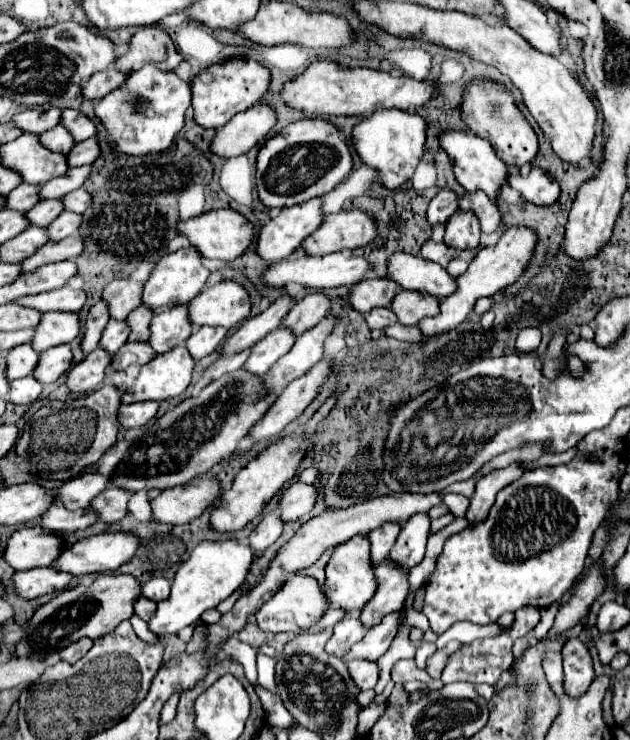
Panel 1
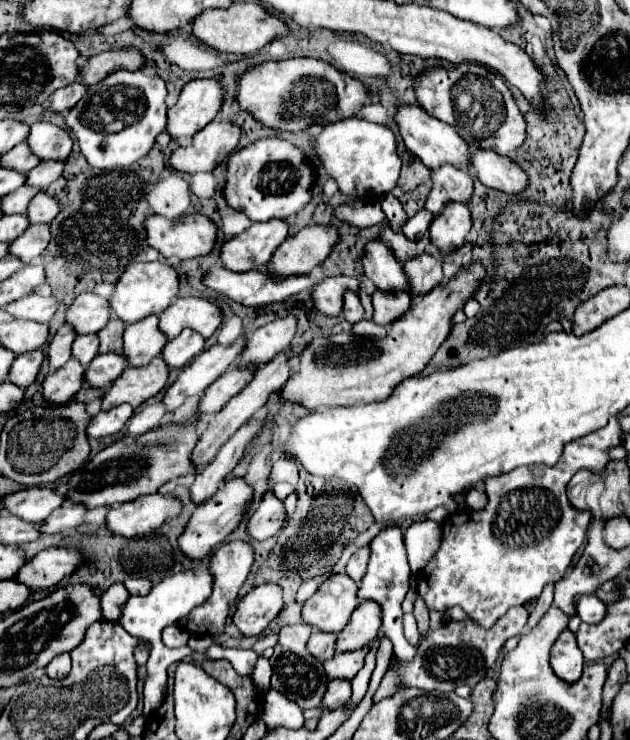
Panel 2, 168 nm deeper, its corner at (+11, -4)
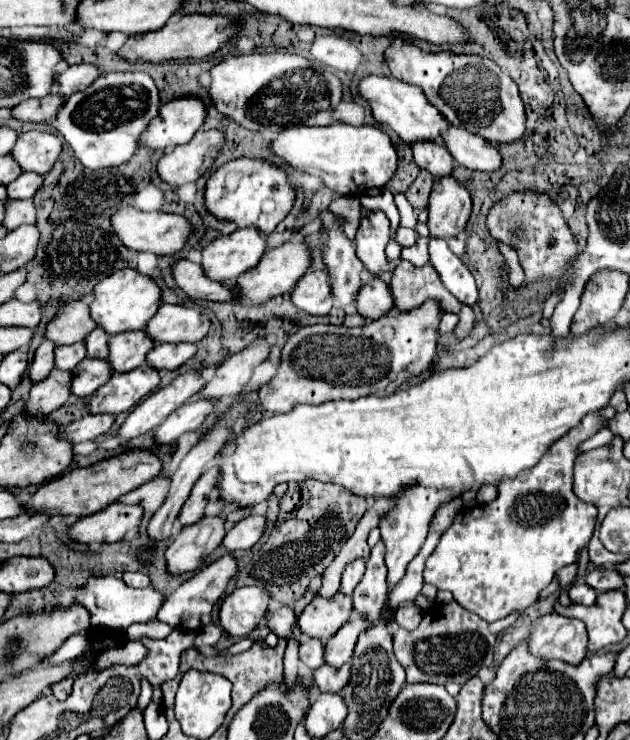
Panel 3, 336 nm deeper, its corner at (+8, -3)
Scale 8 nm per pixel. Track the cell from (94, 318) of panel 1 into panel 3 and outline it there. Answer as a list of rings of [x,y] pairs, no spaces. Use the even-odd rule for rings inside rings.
[[[44,340],[38,350],[34,360],[28,366],[28,378],[32,382],[40,382],[46,378],[46,374],[50,374],[50,370],[54,368],[54,344]]]

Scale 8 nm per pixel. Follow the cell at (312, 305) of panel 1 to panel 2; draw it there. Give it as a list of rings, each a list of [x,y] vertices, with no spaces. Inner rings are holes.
[[[285,315],[249,333],[239,365],[245,367],[245,365],[257,365],[257,363],[271,361],[277,353],[285,351],[291,345],[295,331],[297,331],[297,319],[293,319],[293,315]]]

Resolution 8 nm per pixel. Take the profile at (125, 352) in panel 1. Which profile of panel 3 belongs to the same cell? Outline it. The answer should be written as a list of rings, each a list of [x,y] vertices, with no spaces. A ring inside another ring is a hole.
[[[84,358],[80,366],[72,372],[72,394],[88,398],[100,388],[108,378],[112,378],[114,370],[110,368],[108,362],[98,360],[98,358]]]

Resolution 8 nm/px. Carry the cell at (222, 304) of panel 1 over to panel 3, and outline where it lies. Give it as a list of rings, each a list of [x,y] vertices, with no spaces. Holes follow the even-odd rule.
[[[160,304],[144,332],[154,342],[200,342],[210,330],[210,320],[200,308]]]

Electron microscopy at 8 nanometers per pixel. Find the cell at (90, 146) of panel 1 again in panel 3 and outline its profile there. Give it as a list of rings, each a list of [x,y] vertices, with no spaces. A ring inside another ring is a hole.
[[[20,174],[16,180],[12,180],[6,190],[8,190],[8,198],[10,200],[28,200],[34,196],[34,192],[40,188],[42,184],[42,176],[40,174]]]

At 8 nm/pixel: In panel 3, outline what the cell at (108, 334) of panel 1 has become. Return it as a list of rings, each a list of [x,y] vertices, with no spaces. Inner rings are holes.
[[[82,342],[56,348],[56,368],[58,370],[68,370],[70,372],[84,358],[86,358],[86,348],[84,348]]]

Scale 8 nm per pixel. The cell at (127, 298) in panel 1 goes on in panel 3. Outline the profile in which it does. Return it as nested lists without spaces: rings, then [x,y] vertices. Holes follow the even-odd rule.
[[[78,300],[78,302],[70,302],[70,304],[62,306],[62,310],[58,310],[58,314],[46,324],[44,338],[54,342],[56,346],[74,344],[74,342],[80,342],[94,328],[96,328],[96,322],[92,322],[92,318],[90,318],[88,304]]]

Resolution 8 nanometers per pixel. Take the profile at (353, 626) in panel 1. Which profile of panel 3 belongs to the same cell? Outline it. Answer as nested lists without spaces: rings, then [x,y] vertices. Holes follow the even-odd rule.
[[[306,638],[300,642],[298,654],[300,654],[300,660],[314,670],[324,664],[324,642],[320,642],[318,638]]]

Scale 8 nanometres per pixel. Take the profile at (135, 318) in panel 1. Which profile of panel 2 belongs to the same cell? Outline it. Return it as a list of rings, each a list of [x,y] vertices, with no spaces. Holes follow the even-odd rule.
[[[111,317],[111,321],[97,333],[101,339],[101,353],[109,353],[115,351],[119,353],[123,343],[121,343],[121,335],[125,331],[125,323],[121,323],[121,319]]]

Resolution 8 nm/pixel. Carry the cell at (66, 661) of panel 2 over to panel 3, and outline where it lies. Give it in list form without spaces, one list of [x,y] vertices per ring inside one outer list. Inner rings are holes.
[[[66,678],[66,680],[62,680],[62,682],[58,682],[58,684],[52,686],[52,694],[54,694],[58,700],[66,700],[68,694],[72,692],[72,684],[74,684],[74,680],[72,680],[72,678]]]

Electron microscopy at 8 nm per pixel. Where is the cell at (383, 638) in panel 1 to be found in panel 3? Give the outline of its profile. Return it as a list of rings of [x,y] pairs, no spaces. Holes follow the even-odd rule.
[[[324,664],[318,670],[314,670],[314,686],[320,692],[338,694],[346,686],[348,676],[350,676],[350,664],[344,664],[342,668],[336,668],[336,670],[332,670],[332,666]]]

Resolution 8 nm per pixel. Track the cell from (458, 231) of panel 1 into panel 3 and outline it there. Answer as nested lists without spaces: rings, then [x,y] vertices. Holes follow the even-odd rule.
[[[454,176],[434,180],[430,192],[428,228],[434,238],[452,238],[464,232],[472,212],[470,190]]]

